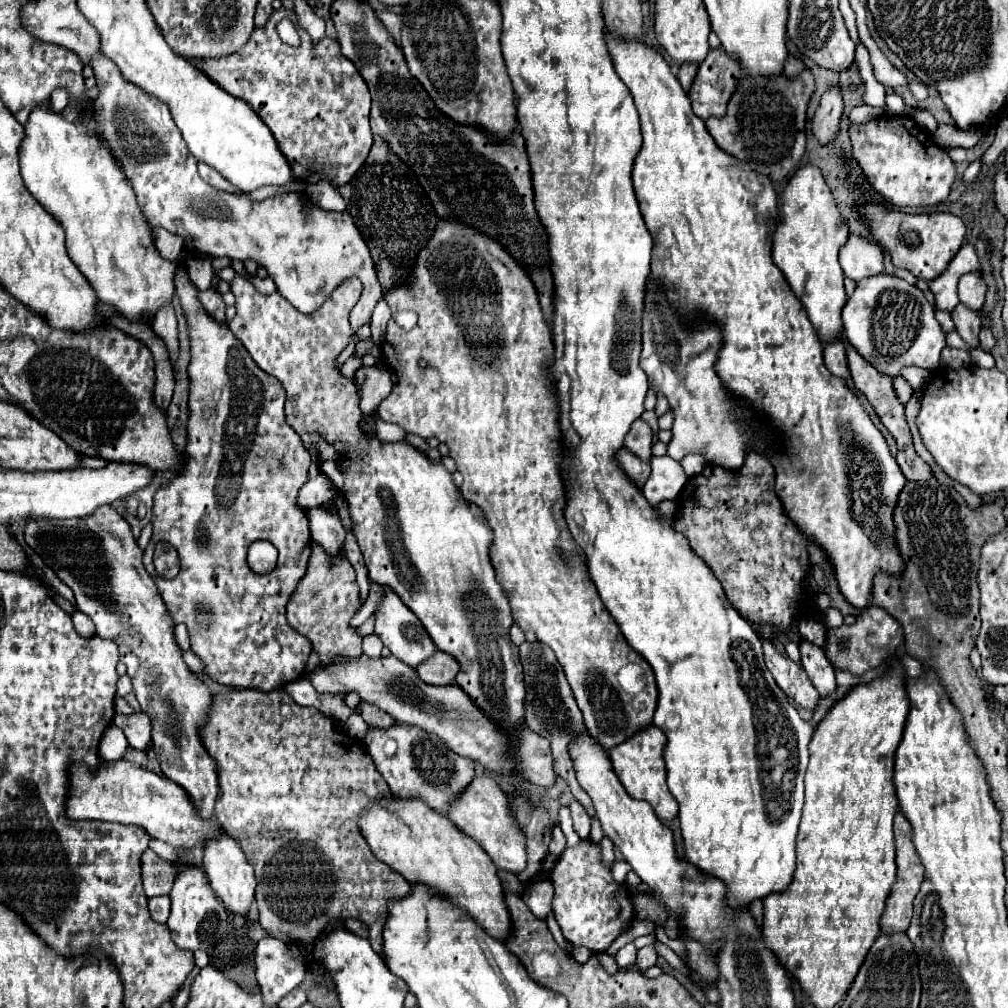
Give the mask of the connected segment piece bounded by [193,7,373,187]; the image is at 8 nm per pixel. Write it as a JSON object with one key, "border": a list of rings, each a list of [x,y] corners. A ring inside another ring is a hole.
{"border":[[[281,7],[273,11],[263,27],[257,27],[247,47],[221,59],[193,59],[193,65],[213,79],[229,95],[245,101],[271,129],[281,153],[291,165],[295,179],[319,183],[327,179],[333,187],[345,185],[365,163],[373,135],[369,127],[371,95],[355,65],[341,55],[335,39],[311,45],[309,33],[299,25],[295,11]],[[291,19],[299,31],[301,45],[285,45],[277,35],[277,23]]]}

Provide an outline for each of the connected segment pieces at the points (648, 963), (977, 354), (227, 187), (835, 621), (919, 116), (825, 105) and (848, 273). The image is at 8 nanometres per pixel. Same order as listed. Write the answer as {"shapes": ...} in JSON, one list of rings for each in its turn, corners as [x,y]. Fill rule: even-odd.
{"shapes":[[[[653,943],[651,945],[645,945],[645,947],[641,947],[637,951],[637,969],[639,971],[645,971],[645,969],[653,967],[655,961],[657,961],[657,949],[655,949]]],[[[981,347],[971,349],[969,355],[971,355],[971,363],[973,363],[973,365],[979,365],[979,367],[993,367],[993,365],[995,365],[993,357],[991,357],[987,351],[983,351]]],[[[199,163],[199,175],[203,181],[207,181],[209,185],[213,185],[219,191],[227,191],[227,193],[241,193],[237,187],[233,187],[231,183],[227,183],[227,179],[223,179],[223,175],[219,175],[213,167]]],[[[828,608],[823,612],[822,616],[826,629],[839,627],[844,622],[843,615],[837,609]]],[[[917,109],[917,113],[915,113],[915,117],[913,117],[915,121],[917,121],[917,125],[919,127],[923,127],[925,131],[929,131],[929,133],[935,133],[935,129],[937,129],[937,121],[935,121],[935,117],[927,111],[927,109]]],[[[833,87],[821,97],[821,105],[811,121],[811,131],[821,145],[829,145],[835,139],[835,135],[839,133],[841,115],[843,115],[841,89]]],[[[849,233],[847,243],[839,251],[839,263],[845,277],[859,281],[883,273],[883,251],[875,241]]]]}

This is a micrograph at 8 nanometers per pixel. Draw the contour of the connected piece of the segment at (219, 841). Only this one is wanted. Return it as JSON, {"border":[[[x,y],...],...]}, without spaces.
{"border":[[[221,833],[215,841],[205,843],[205,851],[203,851],[203,871],[209,879],[211,889],[215,891],[217,897],[221,897],[221,901],[225,903],[227,909],[235,911],[235,913],[247,913],[249,905],[253,901],[253,893],[255,893],[255,873],[253,867],[249,865],[241,845],[237,843],[237,839],[233,839],[229,833]]]}

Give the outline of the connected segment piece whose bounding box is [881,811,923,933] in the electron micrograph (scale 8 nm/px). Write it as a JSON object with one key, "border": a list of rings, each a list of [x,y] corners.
{"border":[[[901,811],[895,815],[895,841],[897,841],[897,881],[891,887],[891,893],[887,897],[887,907],[881,917],[881,933],[901,933],[907,931],[911,915],[913,915],[913,899],[919,893],[919,887],[923,883],[923,865],[921,859],[913,847],[911,839],[911,823],[903,817]]]}

